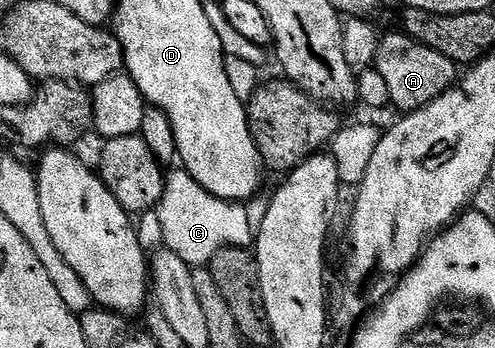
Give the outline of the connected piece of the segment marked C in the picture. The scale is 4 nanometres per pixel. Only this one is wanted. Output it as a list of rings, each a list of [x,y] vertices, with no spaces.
[[[183,169],[169,170],[166,175],[166,205],[156,208],[158,221],[162,221],[163,246],[174,251],[189,267],[208,267],[214,253],[227,247],[251,248],[254,243],[254,219],[248,216],[244,203],[231,203],[214,197],[190,173]]]

